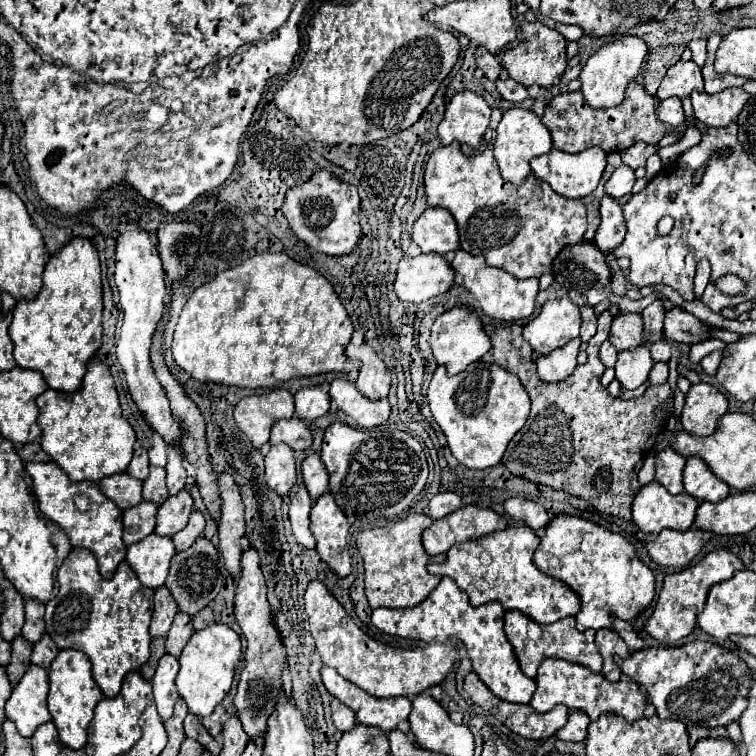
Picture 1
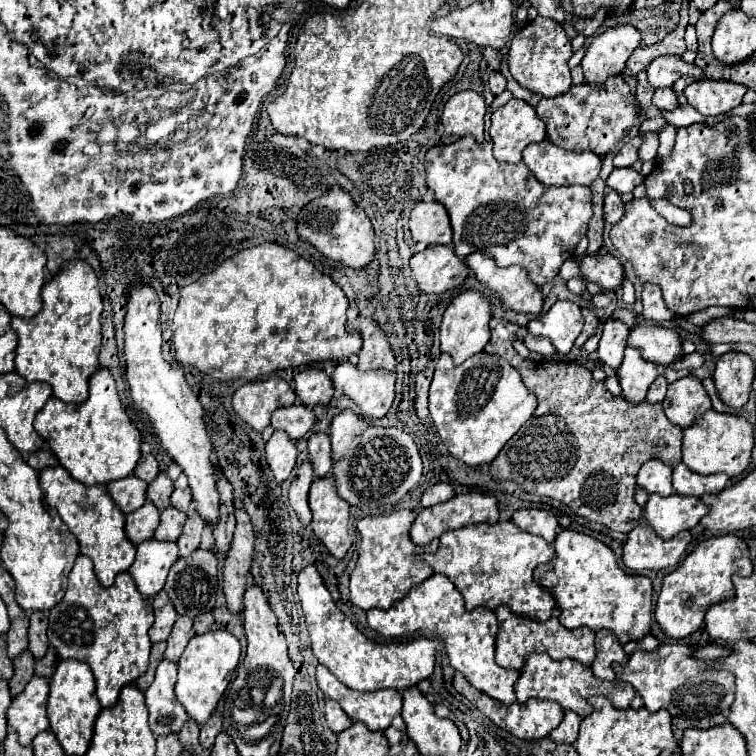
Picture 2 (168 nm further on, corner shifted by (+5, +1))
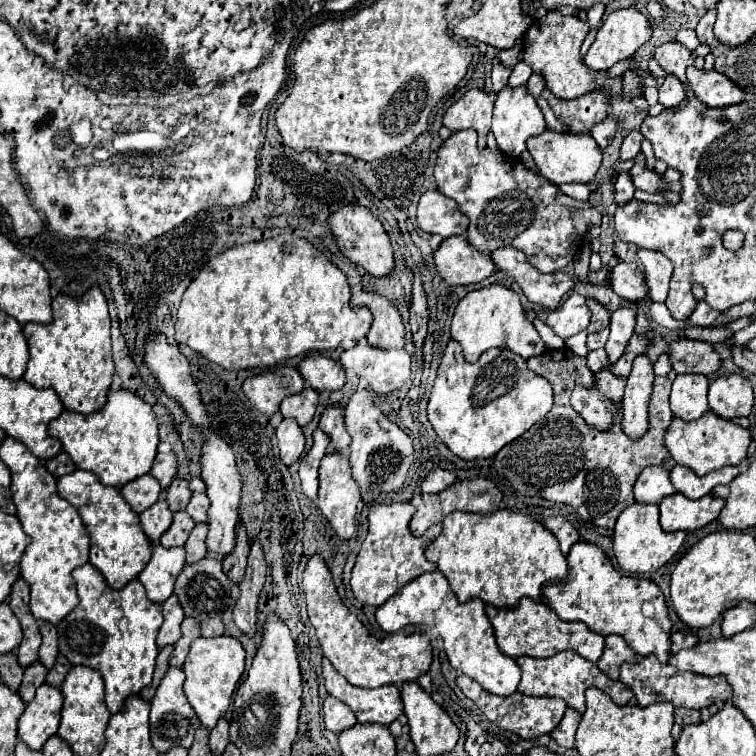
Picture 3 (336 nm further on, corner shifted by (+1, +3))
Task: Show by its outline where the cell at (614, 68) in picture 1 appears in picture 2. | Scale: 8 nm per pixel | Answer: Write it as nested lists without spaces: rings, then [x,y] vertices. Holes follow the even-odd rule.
[[[629,24],[607,28],[589,44],[585,58],[581,60],[585,82],[603,86],[607,78],[619,76],[625,68],[625,62],[639,44],[641,34],[637,28]]]

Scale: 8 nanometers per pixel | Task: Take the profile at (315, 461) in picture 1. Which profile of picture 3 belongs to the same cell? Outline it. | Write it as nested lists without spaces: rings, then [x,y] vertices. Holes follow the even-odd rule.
[[[327,404],[321,420],[319,420],[319,428],[331,438],[329,450],[337,450],[337,452],[347,452],[349,444],[351,444],[351,436],[343,424],[343,406],[339,404]]]

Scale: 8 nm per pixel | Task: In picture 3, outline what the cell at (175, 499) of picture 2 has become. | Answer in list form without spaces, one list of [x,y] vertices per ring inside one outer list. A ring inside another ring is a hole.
[[[195,492],[191,496],[191,502],[187,504],[187,514],[195,520],[195,522],[207,522],[207,508],[209,508],[209,500],[205,494]]]

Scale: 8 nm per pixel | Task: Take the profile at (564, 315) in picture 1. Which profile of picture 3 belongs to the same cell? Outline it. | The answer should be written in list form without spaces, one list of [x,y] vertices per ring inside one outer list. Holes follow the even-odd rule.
[[[571,294],[561,306],[543,314],[543,322],[561,338],[579,334],[589,326],[591,310],[581,294]]]

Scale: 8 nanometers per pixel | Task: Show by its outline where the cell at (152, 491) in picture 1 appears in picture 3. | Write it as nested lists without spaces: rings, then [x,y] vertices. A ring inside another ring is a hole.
[[[175,478],[171,488],[167,488],[167,504],[171,508],[171,512],[179,512],[187,508],[187,500],[191,500],[191,490],[187,480]]]

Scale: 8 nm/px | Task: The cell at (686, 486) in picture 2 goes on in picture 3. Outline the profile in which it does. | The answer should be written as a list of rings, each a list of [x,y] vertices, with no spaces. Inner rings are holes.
[[[675,466],[671,470],[671,482],[677,492],[695,500],[695,498],[703,498],[705,494],[709,494],[717,484],[729,484],[737,474],[739,474],[737,466],[725,466],[721,470],[713,470],[705,476],[697,476],[689,468]]]

